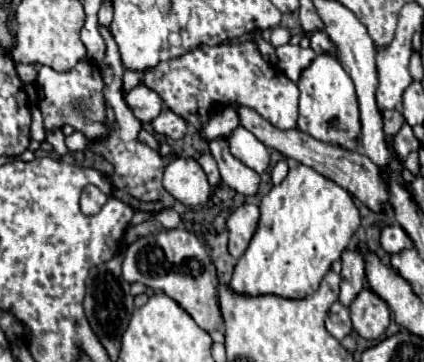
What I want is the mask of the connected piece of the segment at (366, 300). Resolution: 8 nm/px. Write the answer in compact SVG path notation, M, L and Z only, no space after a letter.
M363 287L349 305L355 331L365 339L377 339L389 327L389 305L375 295L369 287Z

